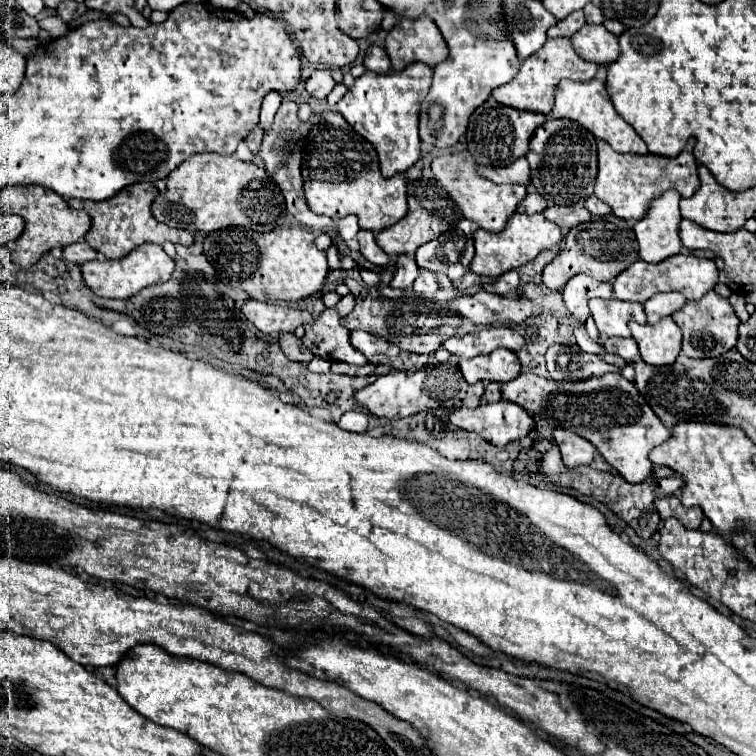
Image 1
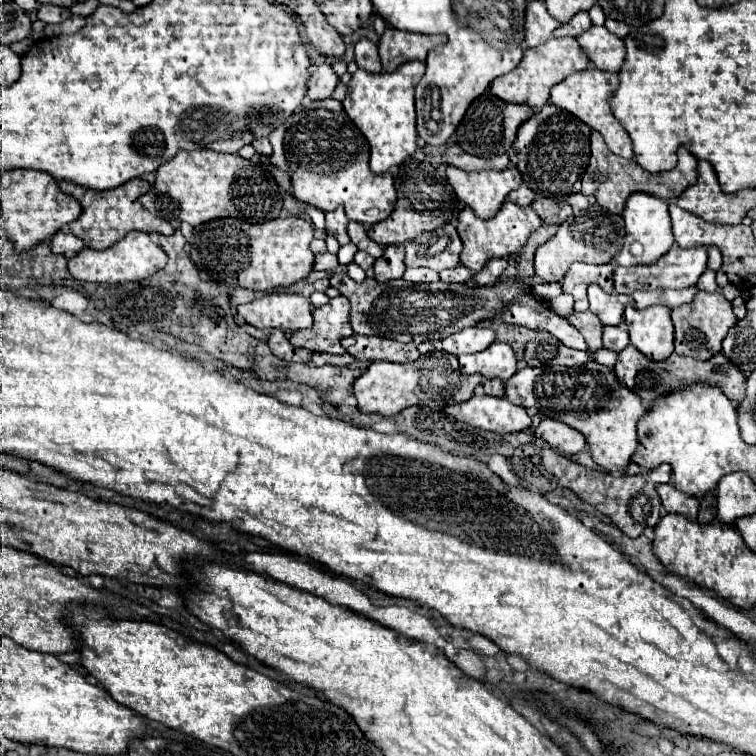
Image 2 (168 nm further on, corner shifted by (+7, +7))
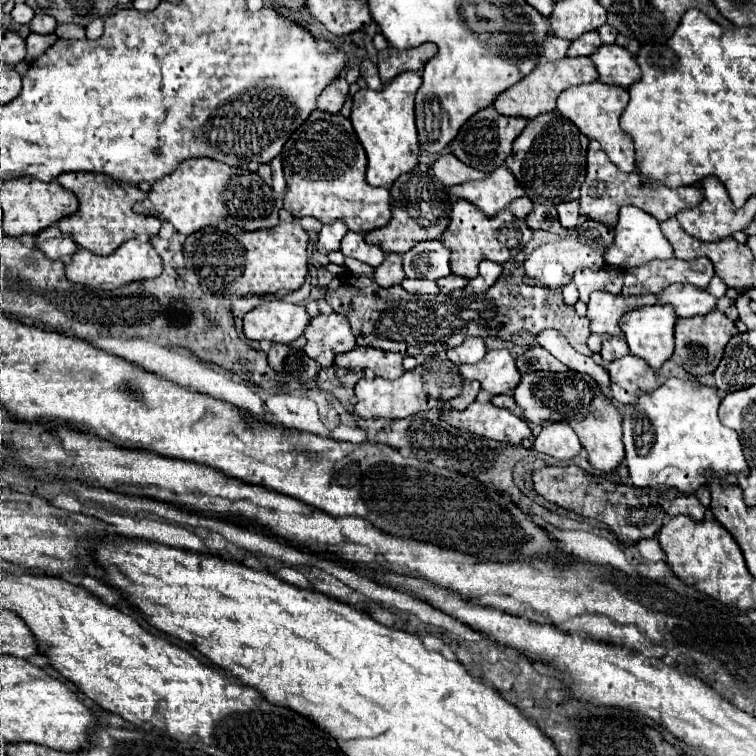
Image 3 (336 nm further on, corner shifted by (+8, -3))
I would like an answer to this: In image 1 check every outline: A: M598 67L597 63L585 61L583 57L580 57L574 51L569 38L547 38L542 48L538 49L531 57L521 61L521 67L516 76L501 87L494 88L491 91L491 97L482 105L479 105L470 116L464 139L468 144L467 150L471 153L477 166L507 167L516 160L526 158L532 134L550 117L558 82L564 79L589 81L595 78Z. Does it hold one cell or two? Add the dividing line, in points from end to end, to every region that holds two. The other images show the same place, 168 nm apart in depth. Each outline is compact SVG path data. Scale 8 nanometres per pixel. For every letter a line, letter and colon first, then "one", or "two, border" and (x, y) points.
A: two, border (491, 95), (502, 104), (522, 110), (541, 112), (547, 117)

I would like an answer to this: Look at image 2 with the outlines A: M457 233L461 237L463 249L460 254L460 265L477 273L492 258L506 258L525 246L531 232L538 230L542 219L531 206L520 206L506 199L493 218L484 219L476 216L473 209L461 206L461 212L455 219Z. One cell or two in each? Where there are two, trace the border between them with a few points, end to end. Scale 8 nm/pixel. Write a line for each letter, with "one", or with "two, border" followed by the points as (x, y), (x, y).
A: one

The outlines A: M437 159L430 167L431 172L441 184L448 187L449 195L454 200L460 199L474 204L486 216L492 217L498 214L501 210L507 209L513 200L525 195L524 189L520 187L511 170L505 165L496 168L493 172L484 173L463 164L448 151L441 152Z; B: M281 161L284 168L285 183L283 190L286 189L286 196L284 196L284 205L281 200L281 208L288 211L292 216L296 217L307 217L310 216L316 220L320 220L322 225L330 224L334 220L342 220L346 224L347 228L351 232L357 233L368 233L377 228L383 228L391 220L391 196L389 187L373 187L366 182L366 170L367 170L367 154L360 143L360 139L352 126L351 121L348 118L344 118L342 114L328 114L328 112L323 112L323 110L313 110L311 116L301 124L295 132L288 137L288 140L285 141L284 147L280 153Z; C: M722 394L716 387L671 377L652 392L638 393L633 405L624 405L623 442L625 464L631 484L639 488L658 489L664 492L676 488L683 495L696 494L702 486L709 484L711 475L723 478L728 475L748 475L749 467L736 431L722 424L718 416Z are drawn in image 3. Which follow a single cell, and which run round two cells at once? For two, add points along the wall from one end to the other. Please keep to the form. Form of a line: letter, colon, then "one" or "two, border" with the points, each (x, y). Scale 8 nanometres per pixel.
A: two, border (487, 173), (482, 179), (464, 181), (451, 185), (448, 188)
B: one
C: one

